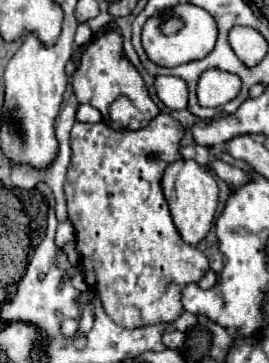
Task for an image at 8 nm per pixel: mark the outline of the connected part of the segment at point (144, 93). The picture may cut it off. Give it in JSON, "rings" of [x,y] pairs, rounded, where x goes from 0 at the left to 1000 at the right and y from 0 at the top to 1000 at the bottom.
{"rings":[[[401,85],[387,96],[372,96],[364,107],[349,107],[305,146],[297,163],[297,190],[275,196],[268,207],[268,240],[275,240],[275,262],[290,273],[290,284],[327,284],[342,295],[357,295],[387,328],[401,328],[401,289],[439,267],[439,262],[476,262],[506,300],[520,300],[535,311],[535,333],[565,333],[595,306],[580,295],[580,284],[565,278],[565,267],[550,262],[550,245],[535,234],[528,207],[506,196],[506,185],[461,157],[454,124],[446,124],[446,146],[409,146],[401,140],[401,107],[446,107],[454,102],[431,85]]]}

